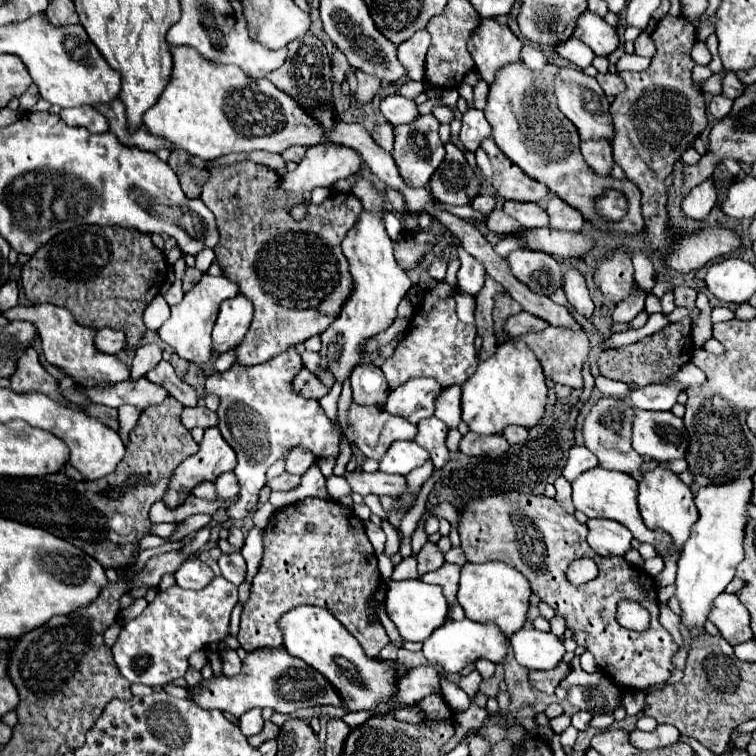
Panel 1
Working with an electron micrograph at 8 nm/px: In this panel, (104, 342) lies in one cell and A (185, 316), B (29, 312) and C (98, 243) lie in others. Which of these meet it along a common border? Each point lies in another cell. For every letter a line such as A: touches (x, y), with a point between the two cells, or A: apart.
A: apart
B: touches (99, 349)
C: touches (118, 330)

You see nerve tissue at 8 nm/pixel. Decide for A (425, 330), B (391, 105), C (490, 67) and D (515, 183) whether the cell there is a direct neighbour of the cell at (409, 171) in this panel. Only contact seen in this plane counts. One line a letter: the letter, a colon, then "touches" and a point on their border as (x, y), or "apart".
A: apart
B: touches (406, 123)
C: apart
D: apart

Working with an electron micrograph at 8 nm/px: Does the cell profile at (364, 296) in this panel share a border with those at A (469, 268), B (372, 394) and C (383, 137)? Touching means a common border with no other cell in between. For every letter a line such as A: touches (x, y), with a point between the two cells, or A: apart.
A: apart
B: touches (352, 371)
C: apart

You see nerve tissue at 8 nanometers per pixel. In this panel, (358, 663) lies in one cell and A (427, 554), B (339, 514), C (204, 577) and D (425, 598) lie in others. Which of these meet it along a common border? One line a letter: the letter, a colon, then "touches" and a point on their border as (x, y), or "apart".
A: apart
B: touches (331, 615)
C: apart
D: apart

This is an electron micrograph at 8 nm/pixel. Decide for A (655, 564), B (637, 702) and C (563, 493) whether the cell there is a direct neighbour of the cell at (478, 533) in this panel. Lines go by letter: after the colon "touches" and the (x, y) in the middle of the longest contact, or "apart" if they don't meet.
A: touches (648, 573)
B: touches (633, 689)
C: touches (562, 507)

